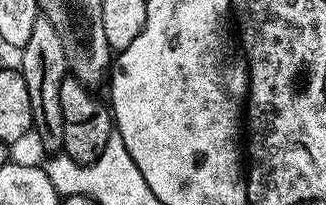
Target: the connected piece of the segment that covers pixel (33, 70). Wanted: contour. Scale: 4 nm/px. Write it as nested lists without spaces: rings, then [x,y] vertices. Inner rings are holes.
[[[40,17],[36,25],[32,25],[32,37],[28,37],[28,45],[20,48],[22,64],[20,70],[24,81],[28,84],[28,98],[32,100],[32,117],[34,131],[42,138],[44,146],[50,153],[62,151],[62,134],[64,133],[64,117],[60,113],[60,81],[68,77],[64,45],[56,29],[52,29],[52,21]]]

